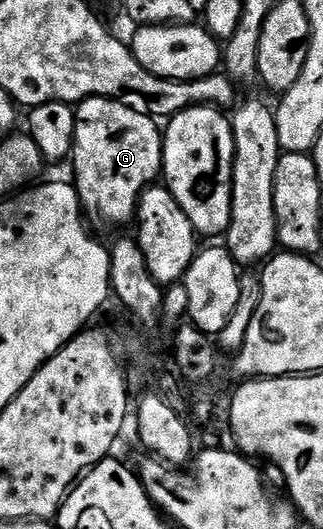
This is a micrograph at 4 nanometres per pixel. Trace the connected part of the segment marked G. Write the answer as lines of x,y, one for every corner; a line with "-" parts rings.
100,96
75,108
75,147
70,159
75,160
73,183
88,217
96,216
103,224
127,224
136,219
143,191
160,179
163,170
163,132
155,124
152,117

